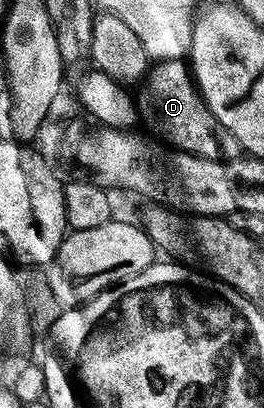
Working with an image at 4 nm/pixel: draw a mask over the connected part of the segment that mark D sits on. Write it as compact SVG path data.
M184 59L159 60L144 76L140 89L140 99L138 95L139 114L142 116L143 122L145 119L165 139L165 141L163 140L165 144L171 145L175 150L185 151L203 159L219 159L223 157L225 160L231 161L241 154L240 142L210 113L210 109L196 89L189 64Z

